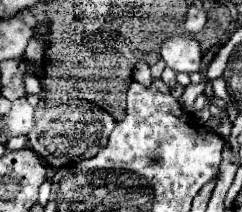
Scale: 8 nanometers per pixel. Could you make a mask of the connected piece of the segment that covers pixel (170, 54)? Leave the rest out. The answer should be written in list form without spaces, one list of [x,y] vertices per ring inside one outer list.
[[[172,36],[162,44],[162,60],[176,72],[200,70],[200,46],[188,36]]]

